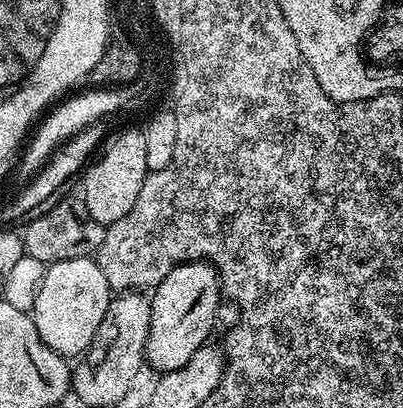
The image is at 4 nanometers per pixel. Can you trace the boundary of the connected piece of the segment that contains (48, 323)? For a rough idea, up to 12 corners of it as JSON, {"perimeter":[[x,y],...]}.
{"perimeter":[[94,257],[52,262],[35,294],[41,340],[89,348],[113,297]]}

